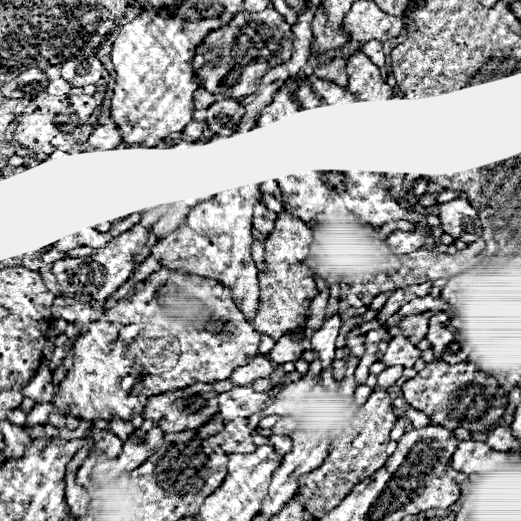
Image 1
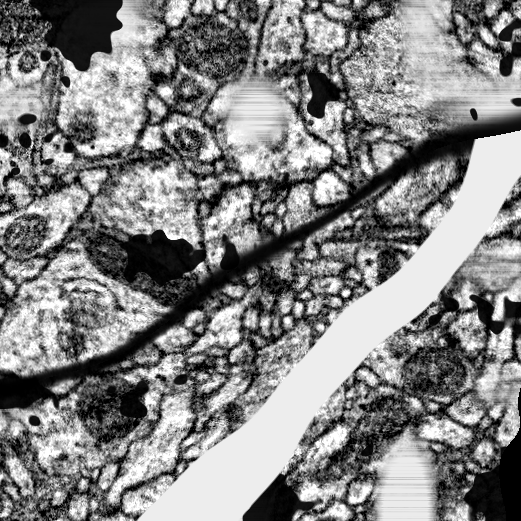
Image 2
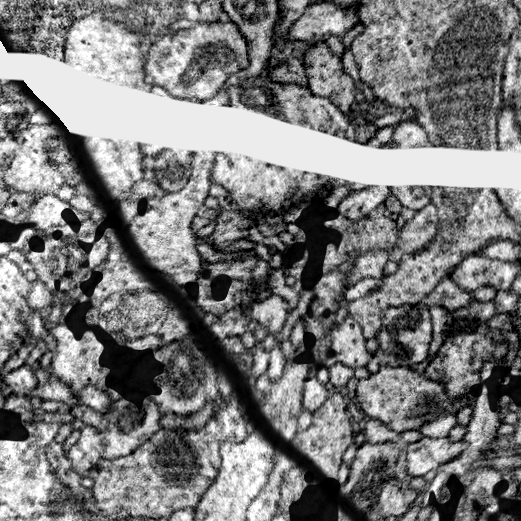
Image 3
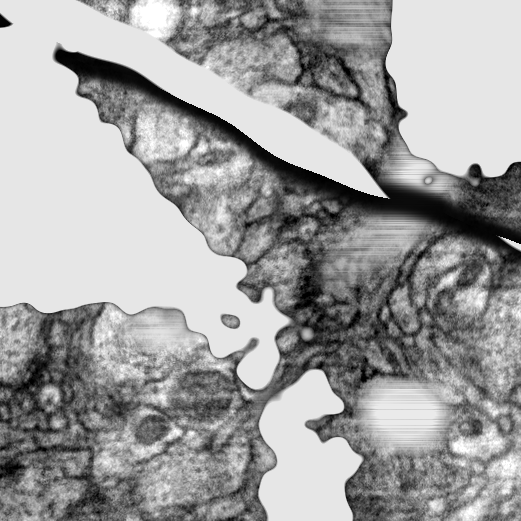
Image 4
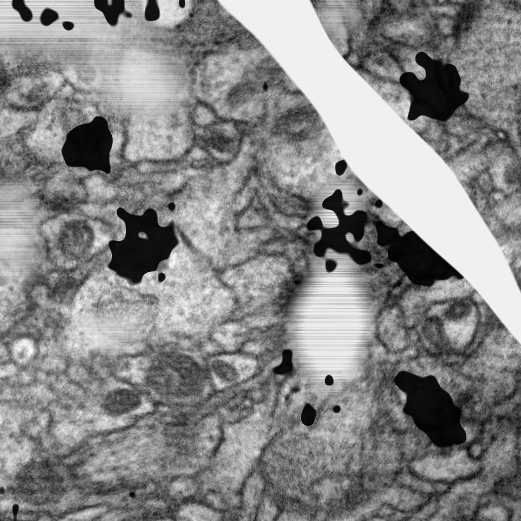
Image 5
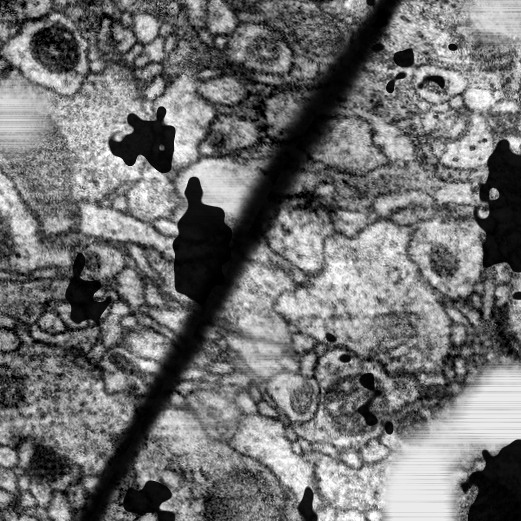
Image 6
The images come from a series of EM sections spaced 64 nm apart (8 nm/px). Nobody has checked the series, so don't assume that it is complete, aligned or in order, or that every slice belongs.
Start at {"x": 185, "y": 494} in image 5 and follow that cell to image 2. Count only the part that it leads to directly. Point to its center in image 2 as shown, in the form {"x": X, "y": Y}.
{"x": 110, "y": 471}

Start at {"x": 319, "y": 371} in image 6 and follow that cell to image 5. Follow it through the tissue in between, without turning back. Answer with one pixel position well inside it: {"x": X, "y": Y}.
{"x": 172, "y": 378}

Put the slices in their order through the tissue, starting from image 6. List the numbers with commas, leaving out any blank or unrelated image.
6, 4, 5, 3, 1, 2

